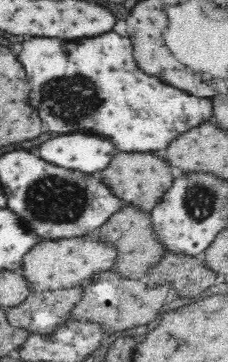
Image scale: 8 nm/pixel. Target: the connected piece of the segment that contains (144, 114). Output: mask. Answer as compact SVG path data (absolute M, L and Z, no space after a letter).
M106 32L106 34L96 36L96 38L70 40L70 42L58 40L58 38L32 38L32 40L26 40L22 44L22 52L18 54L18 60L22 62L22 66L26 70L26 78L28 78L28 84L30 84L30 102L38 110L40 118L48 124L50 132L60 132L60 134L66 134L66 132L94 132L94 134L100 134L100 136L106 136L108 140L112 140L112 144L122 152L154 152L154 150L164 150L172 140L176 140L178 136L182 136L190 128L196 128L196 126L204 124L206 120L210 120L208 112L210 112L212 106L210 106L210 102L206 102L206 98L194 98L194 96L182 92L182 90L176 90L172 86L162 84L158 78L146 76L134 62L132 42L126 36L120 36L116 32Z

